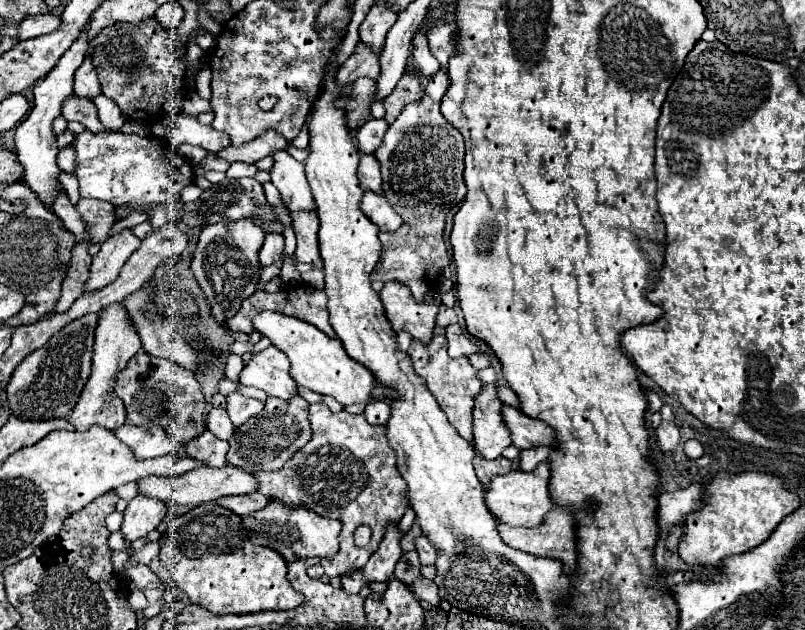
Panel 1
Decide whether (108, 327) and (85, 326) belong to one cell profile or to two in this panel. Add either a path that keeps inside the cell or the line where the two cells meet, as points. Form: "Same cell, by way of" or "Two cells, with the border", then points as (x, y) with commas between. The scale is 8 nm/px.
Two cells, with the border (76, 405), (79, 401), (82, 389), (85, 387), (86, 381), (89, 381), (89, 376), (92, 370), (94, 339), (97, 324), (99, 321), (99, 316)

